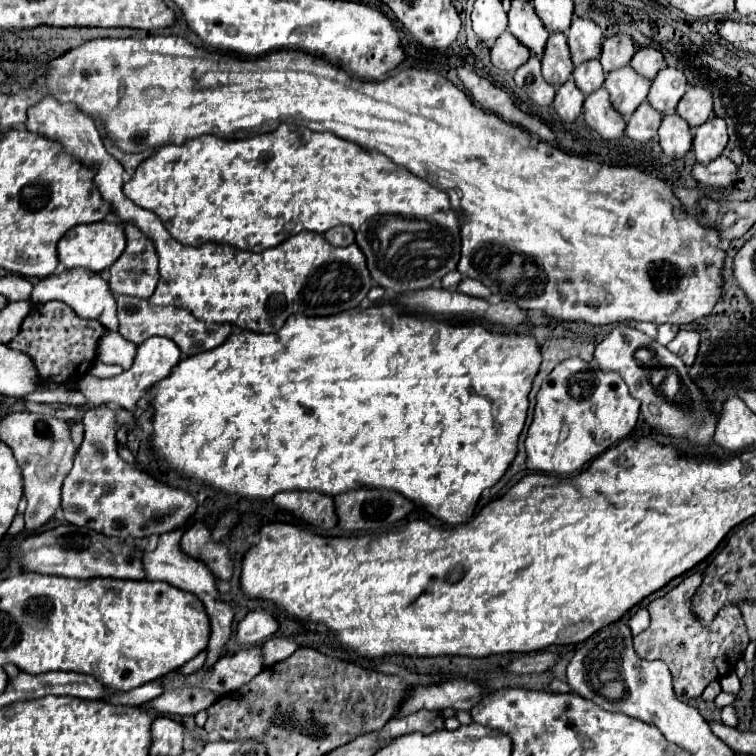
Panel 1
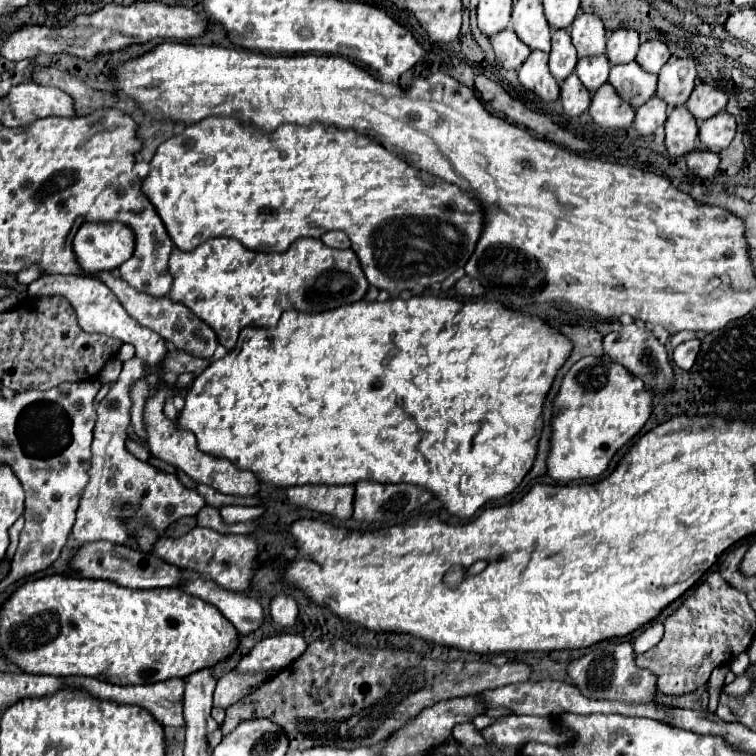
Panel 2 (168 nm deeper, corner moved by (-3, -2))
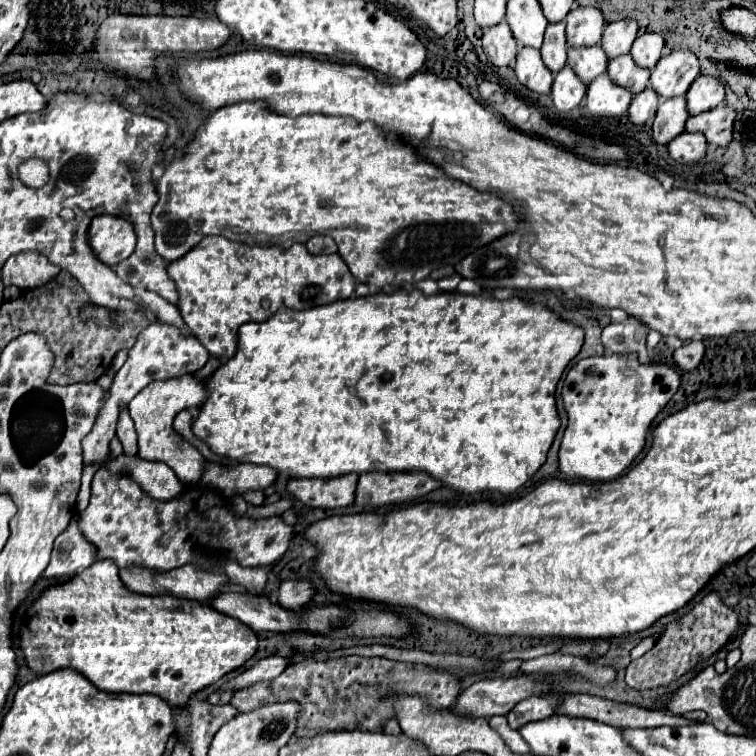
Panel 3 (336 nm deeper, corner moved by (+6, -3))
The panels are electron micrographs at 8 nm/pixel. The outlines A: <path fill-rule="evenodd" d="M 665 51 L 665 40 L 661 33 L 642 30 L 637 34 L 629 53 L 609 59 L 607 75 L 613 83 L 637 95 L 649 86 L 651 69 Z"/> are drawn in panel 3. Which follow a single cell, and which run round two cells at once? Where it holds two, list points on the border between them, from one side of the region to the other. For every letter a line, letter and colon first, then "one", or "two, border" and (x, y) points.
A: two, border (630, 52), (631, 57), (640, 66), (650, 70)

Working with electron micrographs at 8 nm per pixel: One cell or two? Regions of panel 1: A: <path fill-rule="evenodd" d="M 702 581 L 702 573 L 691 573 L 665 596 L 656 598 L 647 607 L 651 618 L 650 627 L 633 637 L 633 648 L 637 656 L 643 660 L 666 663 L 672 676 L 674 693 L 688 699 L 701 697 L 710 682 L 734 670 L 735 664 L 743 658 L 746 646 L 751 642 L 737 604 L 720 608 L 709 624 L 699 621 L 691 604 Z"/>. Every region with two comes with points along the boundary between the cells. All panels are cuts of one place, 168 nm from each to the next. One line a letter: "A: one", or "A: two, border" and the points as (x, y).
A: one

